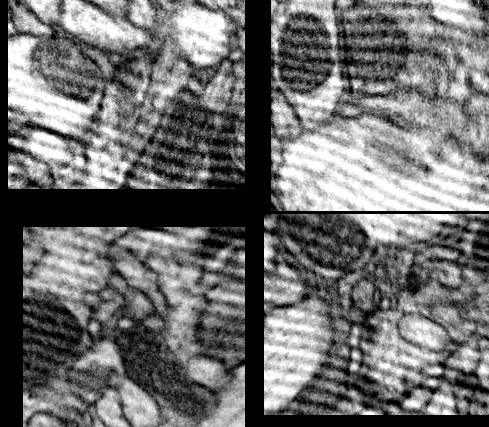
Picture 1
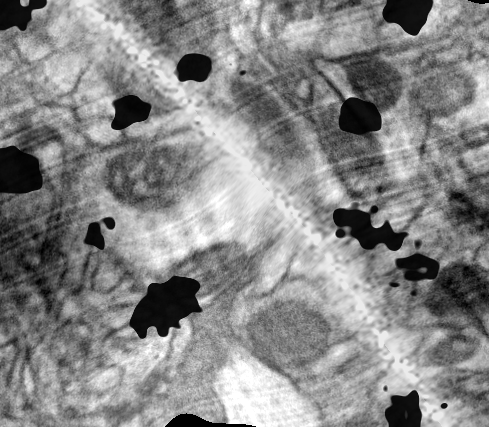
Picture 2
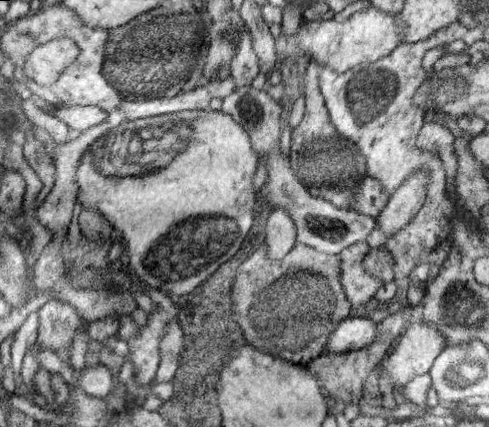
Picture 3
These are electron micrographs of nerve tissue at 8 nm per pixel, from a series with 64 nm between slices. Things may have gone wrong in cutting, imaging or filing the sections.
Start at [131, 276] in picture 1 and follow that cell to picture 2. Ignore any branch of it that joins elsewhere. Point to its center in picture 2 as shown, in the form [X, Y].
[396, 213]

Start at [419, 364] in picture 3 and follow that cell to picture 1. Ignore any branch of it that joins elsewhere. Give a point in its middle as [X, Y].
[141, 411]

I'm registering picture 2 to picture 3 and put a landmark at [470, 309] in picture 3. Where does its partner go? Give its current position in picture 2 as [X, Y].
[469, 291]

